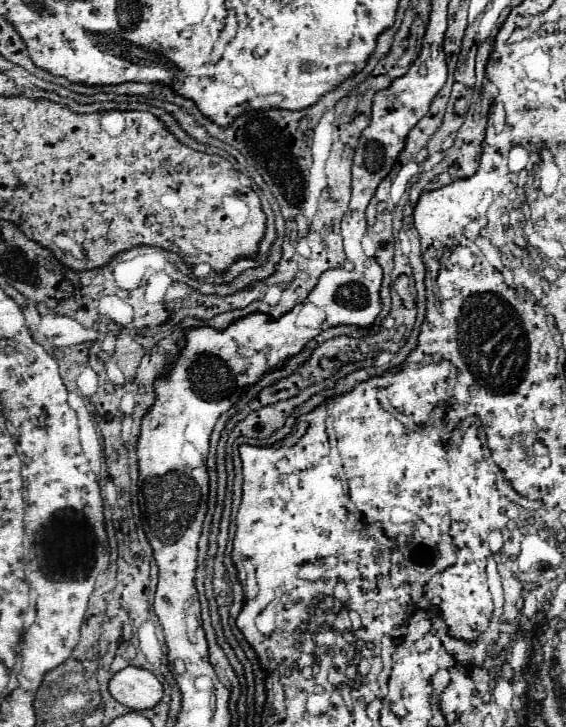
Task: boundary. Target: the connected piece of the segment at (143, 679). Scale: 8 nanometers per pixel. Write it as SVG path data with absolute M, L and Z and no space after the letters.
M137 666L119 670L109 682L109 692L119 704L131 710L153 708L163 698L161 682L149 670Z

